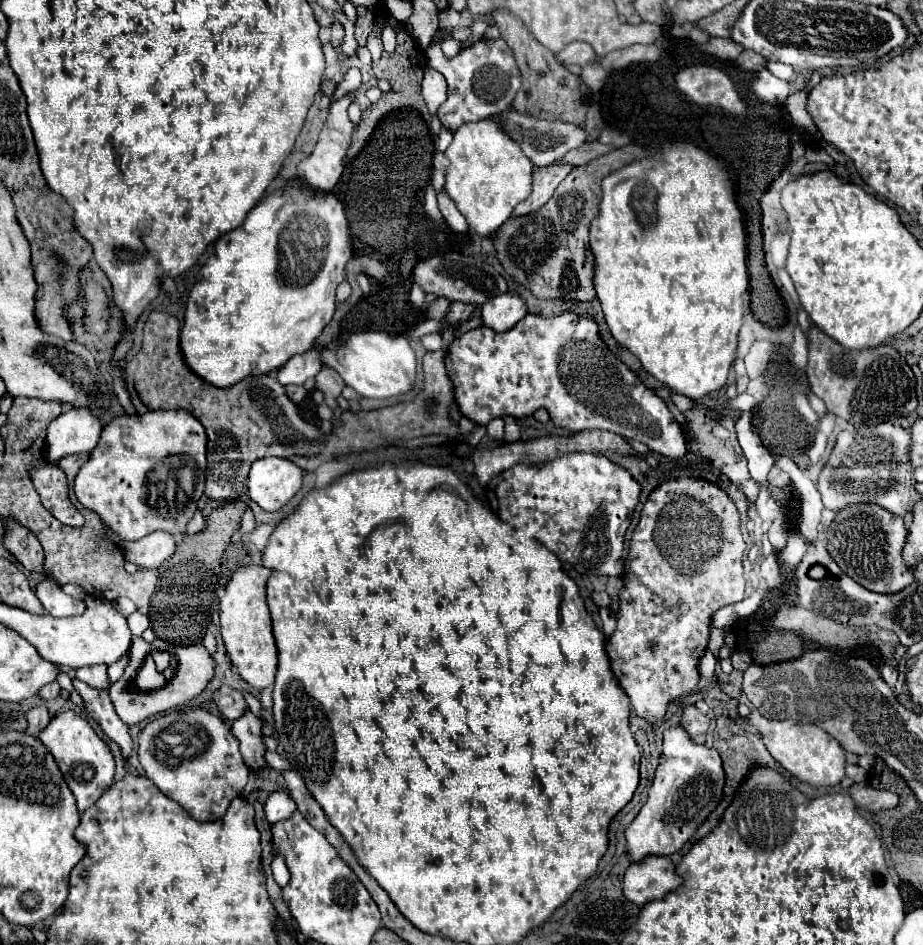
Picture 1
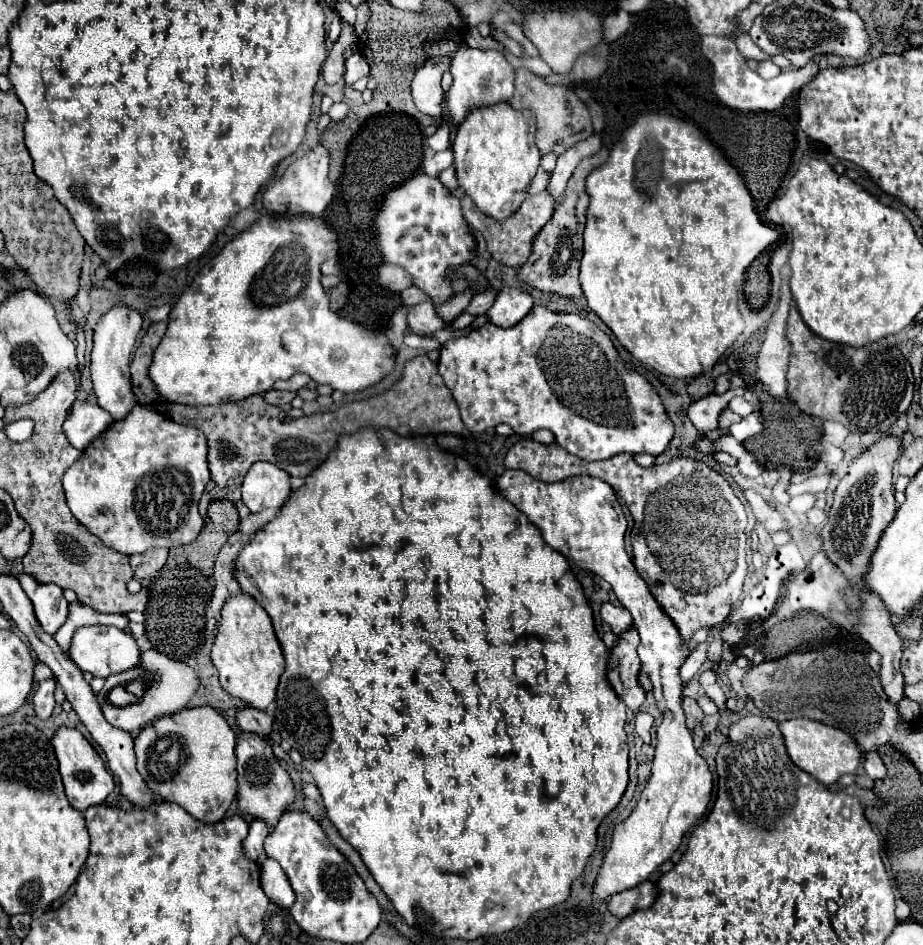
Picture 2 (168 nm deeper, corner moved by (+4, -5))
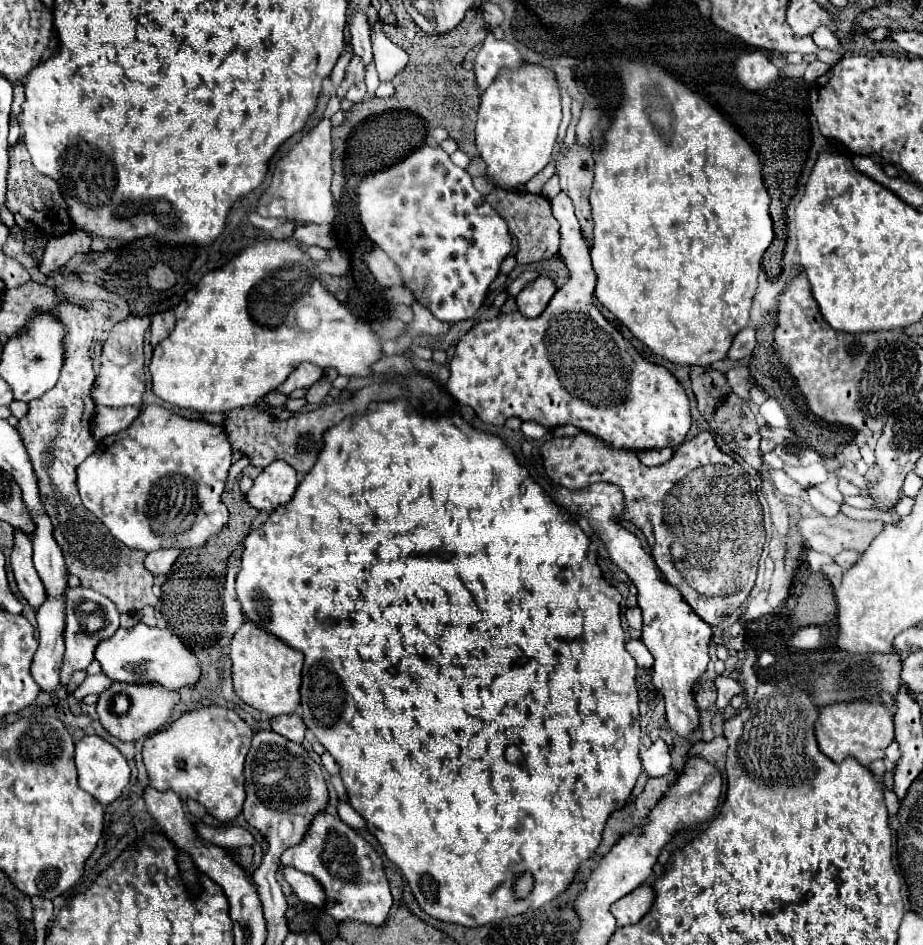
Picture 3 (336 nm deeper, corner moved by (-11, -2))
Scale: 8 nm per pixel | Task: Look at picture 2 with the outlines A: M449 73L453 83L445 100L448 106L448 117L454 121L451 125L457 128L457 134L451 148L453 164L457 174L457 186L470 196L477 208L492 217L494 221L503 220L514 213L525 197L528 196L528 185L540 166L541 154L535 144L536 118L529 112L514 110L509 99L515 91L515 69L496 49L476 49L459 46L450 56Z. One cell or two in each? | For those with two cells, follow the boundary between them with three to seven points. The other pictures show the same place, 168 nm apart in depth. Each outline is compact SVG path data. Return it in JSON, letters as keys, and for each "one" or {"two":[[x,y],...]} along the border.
{"A":{"two":[[508,101],[500,100],[494,104],[479,104],[473,107],[455,126]]}}

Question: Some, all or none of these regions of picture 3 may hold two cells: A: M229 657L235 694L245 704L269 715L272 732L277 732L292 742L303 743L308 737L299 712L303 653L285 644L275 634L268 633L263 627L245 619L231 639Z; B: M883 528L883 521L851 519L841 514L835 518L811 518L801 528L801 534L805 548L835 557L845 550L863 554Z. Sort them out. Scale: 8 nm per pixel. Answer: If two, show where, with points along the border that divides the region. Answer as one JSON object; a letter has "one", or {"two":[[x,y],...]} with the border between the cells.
{"A":{"two":[[298,712],[283,713],[270,717]]},"B":"one"}

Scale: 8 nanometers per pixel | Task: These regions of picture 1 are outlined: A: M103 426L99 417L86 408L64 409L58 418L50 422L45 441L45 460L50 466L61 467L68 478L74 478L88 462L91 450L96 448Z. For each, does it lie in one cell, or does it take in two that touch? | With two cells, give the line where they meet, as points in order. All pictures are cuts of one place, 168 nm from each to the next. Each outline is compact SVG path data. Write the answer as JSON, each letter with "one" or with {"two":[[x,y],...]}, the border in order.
{"A":{"two":[[89,453],[80,452],[64,456],[56,464],[57,466]]}}

